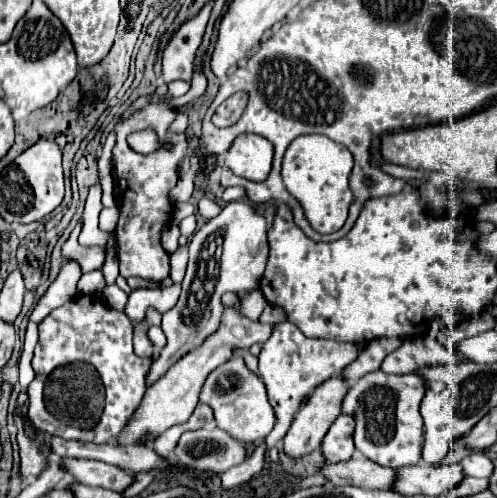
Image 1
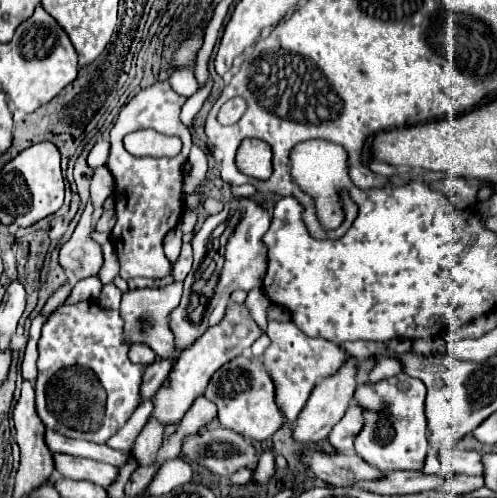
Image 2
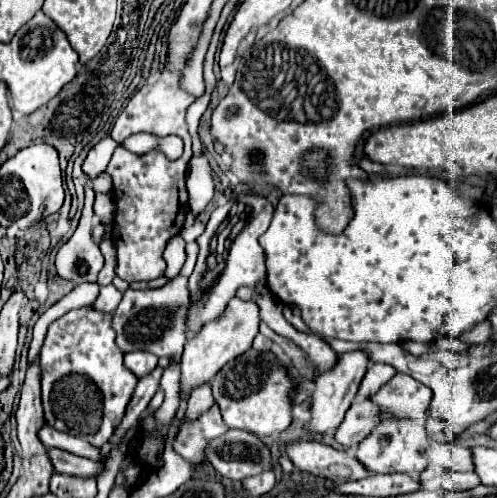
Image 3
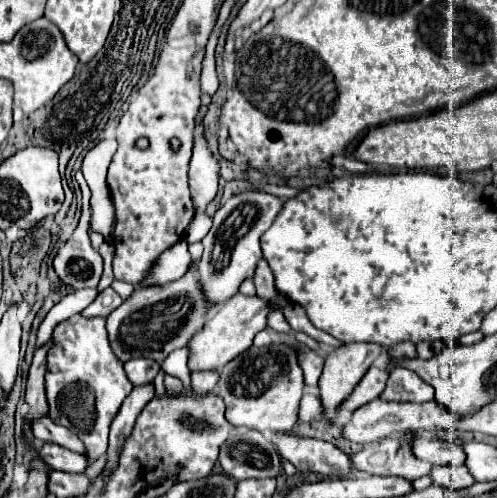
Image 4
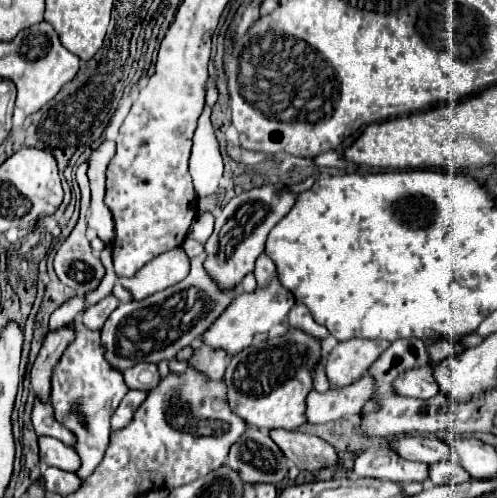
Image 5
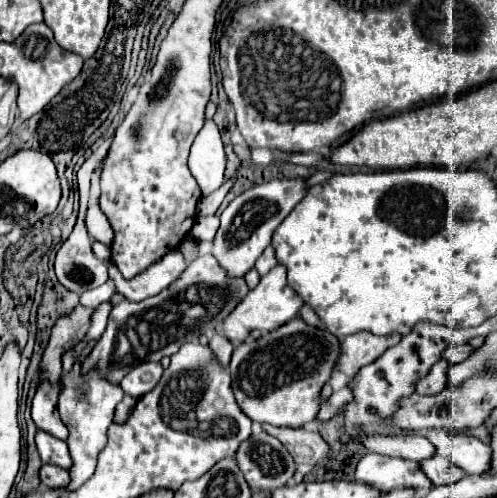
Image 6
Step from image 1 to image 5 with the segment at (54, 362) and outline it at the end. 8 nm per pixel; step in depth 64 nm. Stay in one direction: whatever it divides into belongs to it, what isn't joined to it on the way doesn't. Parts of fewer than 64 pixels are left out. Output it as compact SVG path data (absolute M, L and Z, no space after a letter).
M74 320L72 324L76 328L76 340L66 348L62 360L54 368L52 406L56 412L56 420L72 430L72 434L76 436L74 450L78 452L82 462L76 470L76 476L80 480L86 480L106 452L110 436L110 416L118 408L128 388L122 374L106 362L104 348L100 344L100 332L88 330L80 320Z

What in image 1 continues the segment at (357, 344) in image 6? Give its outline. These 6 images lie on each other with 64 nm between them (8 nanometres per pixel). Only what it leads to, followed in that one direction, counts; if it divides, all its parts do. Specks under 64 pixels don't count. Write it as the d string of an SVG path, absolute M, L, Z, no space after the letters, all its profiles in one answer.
M332 376L332 380L326 380L324 384L320 384L320 388L316 388L316 392L312 392L304 408L300 408L294 416L294 422L284 436L284 450L288 456L304 456L320 446L320 442L324 440L324 432L328 432L328 428L332 426L332 420L342 414L340 402L344 402L344 392L348 392L348 388L350 384L342 376Z

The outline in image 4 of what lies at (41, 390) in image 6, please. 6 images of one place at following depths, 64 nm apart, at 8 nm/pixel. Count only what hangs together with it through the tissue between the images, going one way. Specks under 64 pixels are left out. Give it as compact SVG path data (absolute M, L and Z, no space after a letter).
M48 414L40 416L40 420L36 420L36 424L32 424L32 432L34 432L36 440L40 440L40 442L56 442L68 450L84 454L84 444L78 440L78 436L72 430L68 430L60 424L54 424Z

